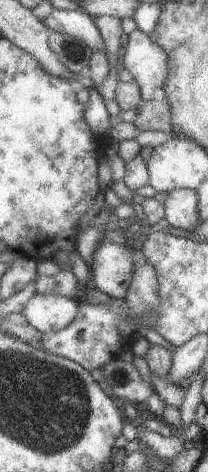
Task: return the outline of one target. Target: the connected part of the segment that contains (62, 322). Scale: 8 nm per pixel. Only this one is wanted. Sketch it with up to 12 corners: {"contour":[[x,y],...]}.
{"contour":[[33,293],[21,314],[43,333],[61,331],[78,301]]}

